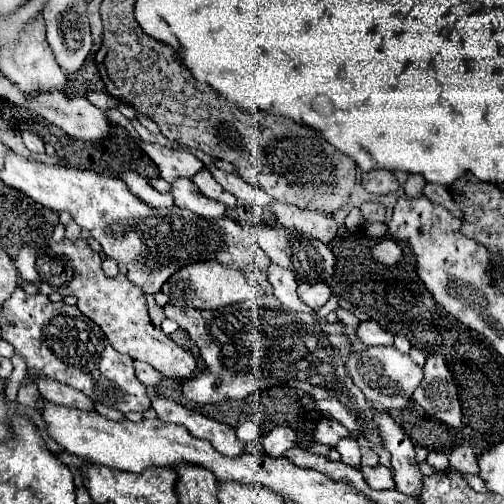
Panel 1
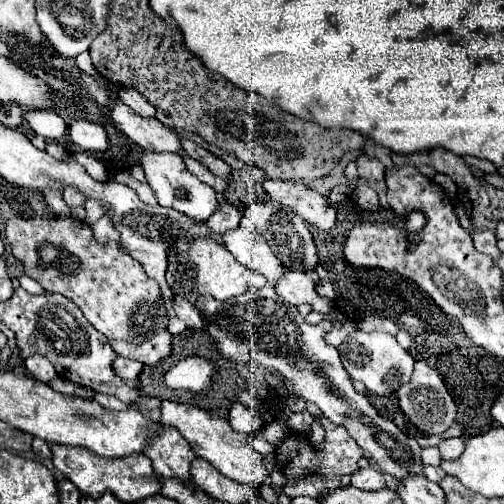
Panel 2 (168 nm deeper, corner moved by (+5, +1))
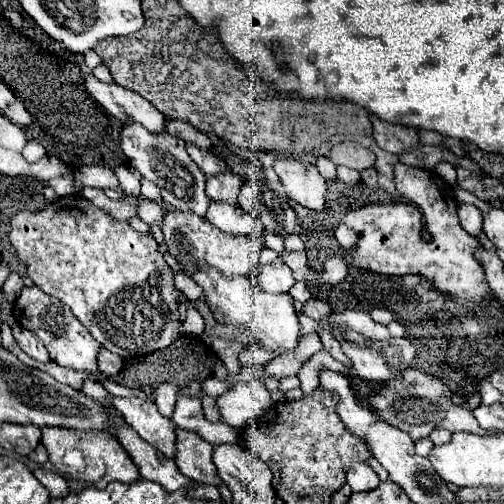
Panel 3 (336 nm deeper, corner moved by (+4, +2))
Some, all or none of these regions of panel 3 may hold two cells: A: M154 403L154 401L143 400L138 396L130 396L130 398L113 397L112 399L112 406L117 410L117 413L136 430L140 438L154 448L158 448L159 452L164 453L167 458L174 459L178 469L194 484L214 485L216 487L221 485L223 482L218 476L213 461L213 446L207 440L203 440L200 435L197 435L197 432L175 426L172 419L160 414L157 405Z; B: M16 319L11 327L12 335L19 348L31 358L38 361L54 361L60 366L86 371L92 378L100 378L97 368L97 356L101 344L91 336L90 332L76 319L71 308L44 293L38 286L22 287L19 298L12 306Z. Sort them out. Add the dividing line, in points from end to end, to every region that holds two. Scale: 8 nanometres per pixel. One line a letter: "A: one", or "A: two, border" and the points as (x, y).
A: two, border (175, 426), (175, 442), (173, 458)
B: two, border (16, 322), (29, 329), (42, 342), (51, 360)

